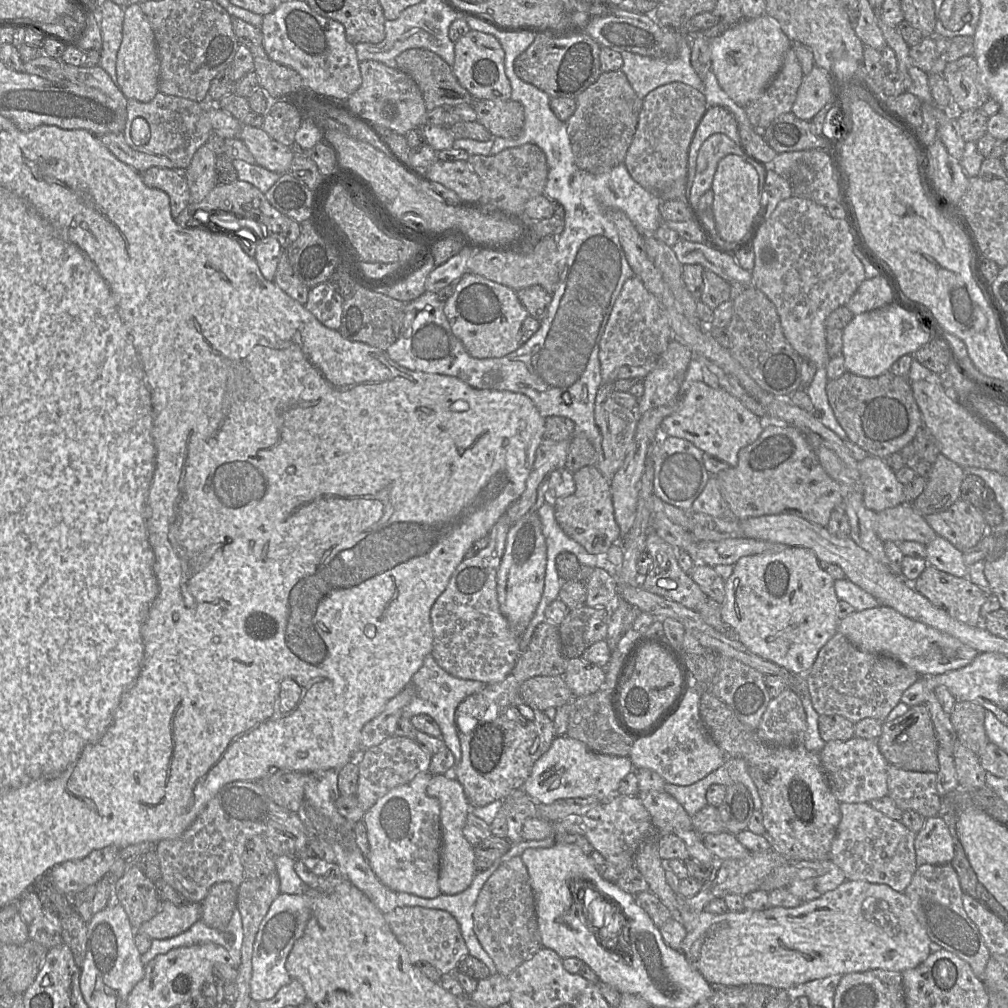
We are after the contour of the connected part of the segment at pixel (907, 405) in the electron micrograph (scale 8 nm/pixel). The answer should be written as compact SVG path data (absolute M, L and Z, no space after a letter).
M886 372L880 376L866 378L844 373L826 386L829 404L836 420L847 434L848 440L865 450L869 456L886 459L893 453L912 443L923 425L923 417L917 405L911 381Z

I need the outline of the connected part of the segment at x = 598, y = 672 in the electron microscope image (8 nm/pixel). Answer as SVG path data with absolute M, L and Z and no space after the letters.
M573 658L567 660L563 677L574 697L581 697L604 687L606 669L581 658Z

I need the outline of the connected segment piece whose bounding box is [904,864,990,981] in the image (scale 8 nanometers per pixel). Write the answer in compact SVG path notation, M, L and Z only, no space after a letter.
M950 864L919 866L904 893L930 940L967 962L982 981L990 953L976 925L968 918L963 908L963 891L954 868Z

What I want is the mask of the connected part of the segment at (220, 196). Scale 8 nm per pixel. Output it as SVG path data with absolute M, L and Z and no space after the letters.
M240 180L226 185L216 185L202 201L198 203L189 203L175 221L182 228L210 226L211 223L213 225L218 224L214 218L216 215L230 216L230 214L238 217L239 222L244 222L245 224L237 231L233 230L227 232L250 232L250 246L248 246L247 239L241 243L241 247L247 255L253 258L257 247L257 233L260 233L258 227L263 227L267 235L274 236L283 249L288 248L299 237L301 232L300 223L283 215L274 208L258 188L248 182Z

